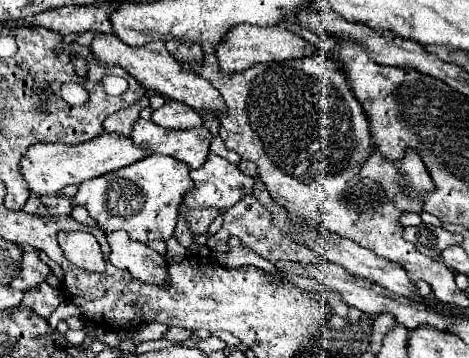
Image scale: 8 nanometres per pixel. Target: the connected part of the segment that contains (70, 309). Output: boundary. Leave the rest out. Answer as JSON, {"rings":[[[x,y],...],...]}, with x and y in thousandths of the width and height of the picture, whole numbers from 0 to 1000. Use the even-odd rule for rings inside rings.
{"rings":[[[132,844],[122,863],[109,877],[102,899],[111,919],[117,925],[122,905],[151,883],[171,883],[171,863],[151,844]]]}

